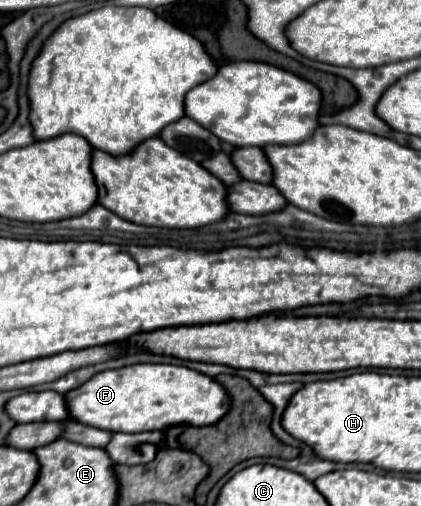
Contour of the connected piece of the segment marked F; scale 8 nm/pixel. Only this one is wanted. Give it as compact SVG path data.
M154 363L102 371L82 387L66 393L66 401L72 419L112 433L156 431L180 423L204 427L218 423L230 411L230 395L216 379L184 365Z

